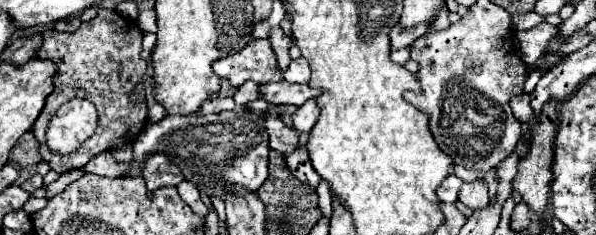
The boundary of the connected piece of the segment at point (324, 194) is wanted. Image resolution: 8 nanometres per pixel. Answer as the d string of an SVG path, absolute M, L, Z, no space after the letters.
M321 181L321 183L319 183L319 187L317 187L317 195L319 195L319 209L321 209L323 217L325 217L325 219L329 219L329 217L331 217L333 207L331 207L331 191L327 189L325 181Z

